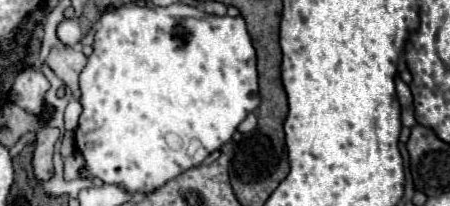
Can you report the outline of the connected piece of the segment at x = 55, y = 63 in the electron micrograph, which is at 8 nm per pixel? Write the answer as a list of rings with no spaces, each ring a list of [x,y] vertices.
[[[54,46],[46,58],[46,64],[52,68],[52,72],[66,82],[66,86],[74,92],[78,98],[78,74],[86,66],[86,56],[80,50],[68,48],[68,46]]]

